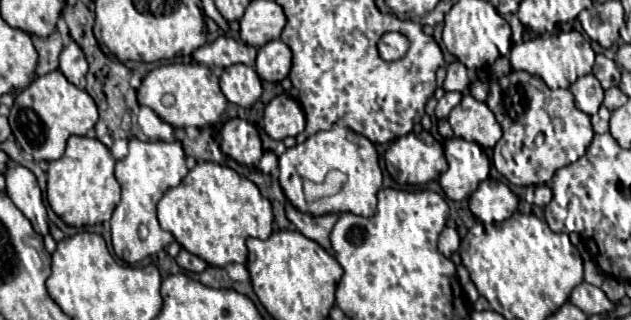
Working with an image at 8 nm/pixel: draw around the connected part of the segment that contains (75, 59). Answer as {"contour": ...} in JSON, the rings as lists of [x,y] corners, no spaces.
{"contour":[[[74,41],[68,43],[64,51],[60,53],[60,71],[70,83],[84,87],[84,75],[88,71],[88,65],[86,65],[86,57],[82,49]]]}

